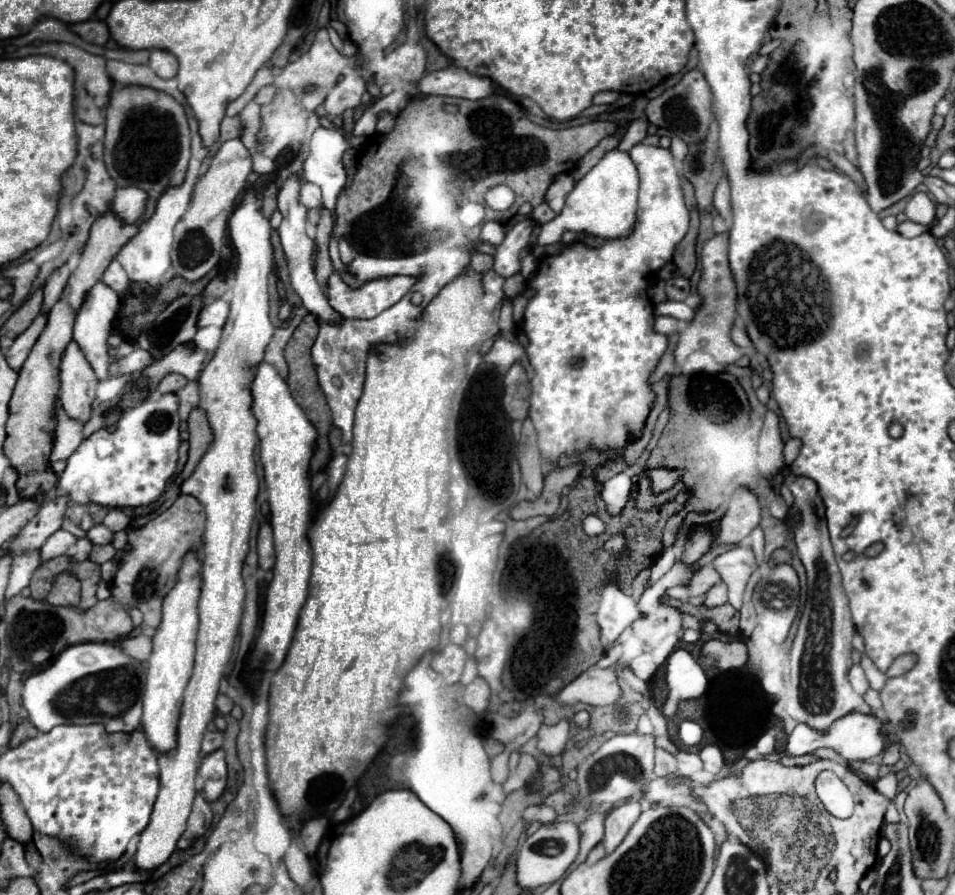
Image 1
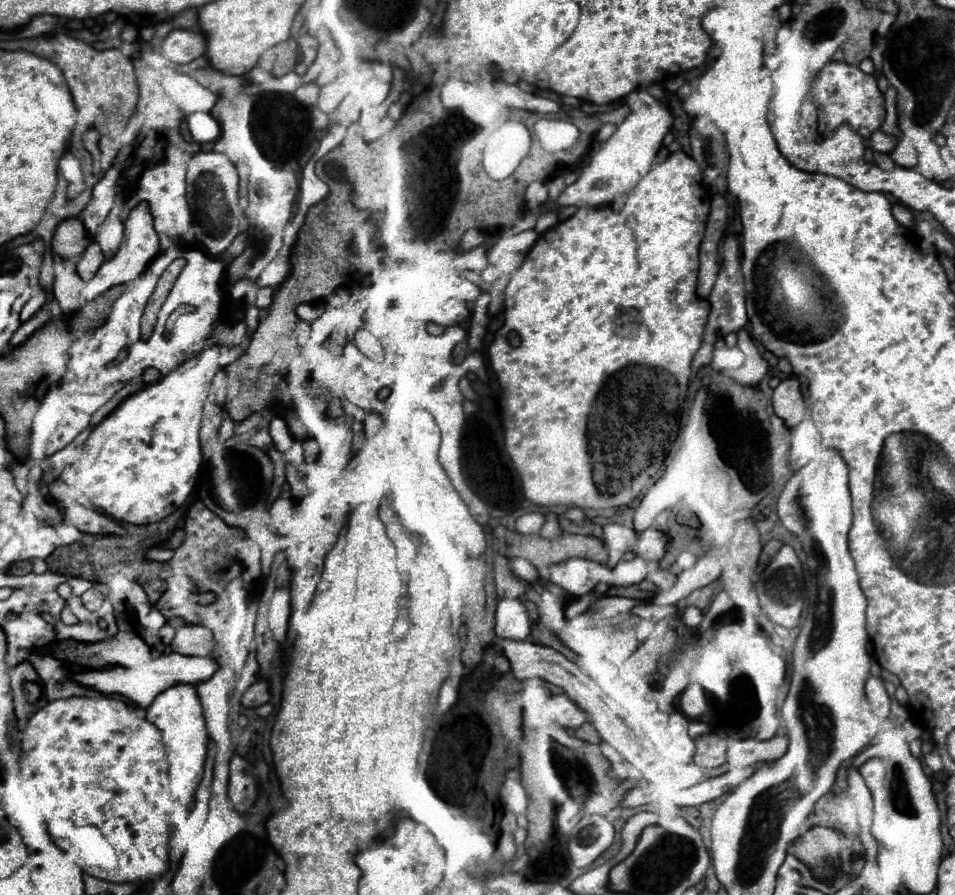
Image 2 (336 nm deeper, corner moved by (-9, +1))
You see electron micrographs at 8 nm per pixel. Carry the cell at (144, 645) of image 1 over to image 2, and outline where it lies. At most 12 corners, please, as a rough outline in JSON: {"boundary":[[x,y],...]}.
{"boundary":[[204,626],[178,628],[172,650],[186,656],[208,656],[212,632]]}

